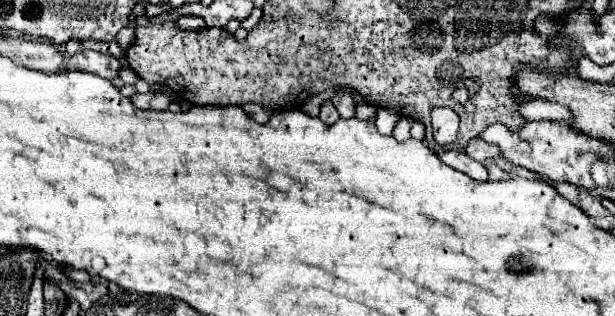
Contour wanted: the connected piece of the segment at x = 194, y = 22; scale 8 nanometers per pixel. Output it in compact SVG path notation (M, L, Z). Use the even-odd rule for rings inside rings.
M182 16L182 18L178 20L178 26L180 26L180 28L188 28L188 30L196 30L196 28L206 26L206 24L204 24L204 20L202 20L200 16Z

